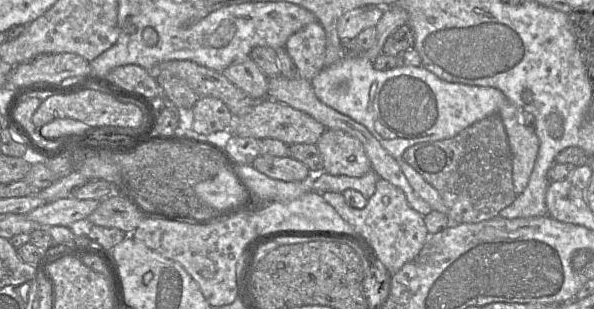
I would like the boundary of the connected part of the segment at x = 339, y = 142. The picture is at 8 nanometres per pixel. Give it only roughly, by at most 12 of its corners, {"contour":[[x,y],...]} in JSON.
{"contour":[[326,129],[315,145],[324,172],[371,170],[362,143]]}

